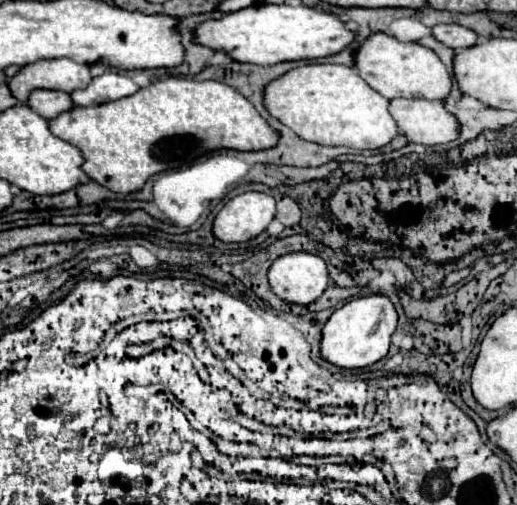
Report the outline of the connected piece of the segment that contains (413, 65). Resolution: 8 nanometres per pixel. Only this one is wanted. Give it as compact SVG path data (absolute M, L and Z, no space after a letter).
M372 33L358 45L354 53L354 69L376 93L386 99L422 97L442 101L450 93L452 85L448 69L432 49L418 43L402 43L386 33Z

